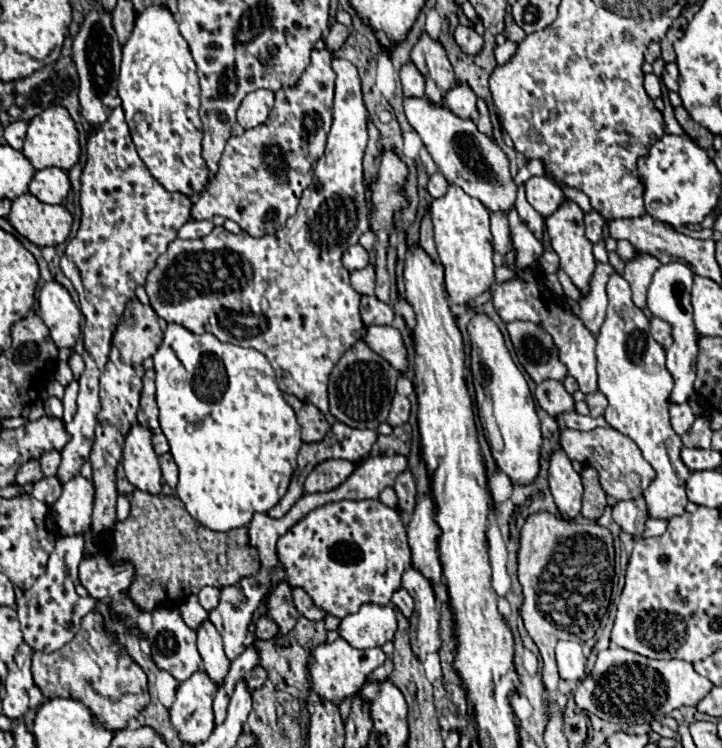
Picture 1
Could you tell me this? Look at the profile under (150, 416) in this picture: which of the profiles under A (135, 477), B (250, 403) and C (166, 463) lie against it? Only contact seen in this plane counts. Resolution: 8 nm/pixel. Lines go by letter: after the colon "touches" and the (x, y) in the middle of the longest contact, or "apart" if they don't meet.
A: touches (143, 425)
B: touches (155, 399)
C: apart

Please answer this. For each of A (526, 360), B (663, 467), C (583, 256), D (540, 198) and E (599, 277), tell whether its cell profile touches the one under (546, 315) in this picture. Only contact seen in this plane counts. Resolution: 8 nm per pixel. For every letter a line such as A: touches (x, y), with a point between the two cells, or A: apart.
A: touches (550, 335)
B: touches (596, 364)
C: apart
D: apart
E: touches (586, 327)

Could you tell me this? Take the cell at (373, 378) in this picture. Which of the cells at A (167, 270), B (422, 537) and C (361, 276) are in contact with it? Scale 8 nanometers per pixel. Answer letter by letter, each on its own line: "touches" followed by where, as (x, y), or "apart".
A: touches (329, 377)
B: apart
C: apart

